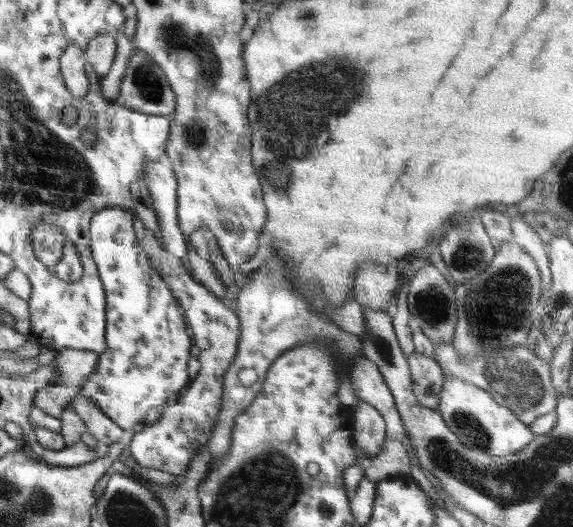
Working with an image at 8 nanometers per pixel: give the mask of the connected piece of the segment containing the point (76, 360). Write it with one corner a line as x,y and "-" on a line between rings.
82,349
55,350
55,368
57,379
50,387
39,389
33,399
33,405
48,415
61,420
62,412
78,395
87,377
94,371
100,354

